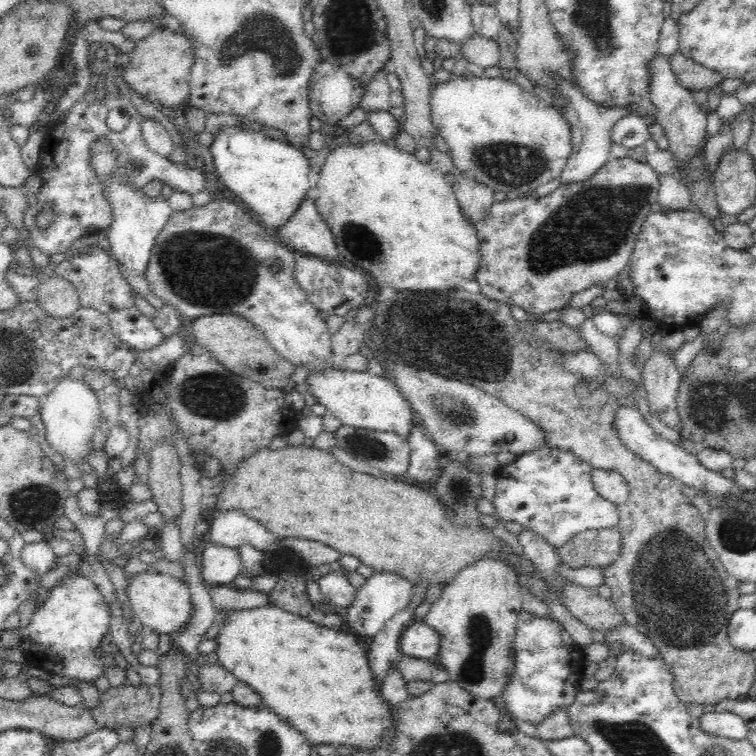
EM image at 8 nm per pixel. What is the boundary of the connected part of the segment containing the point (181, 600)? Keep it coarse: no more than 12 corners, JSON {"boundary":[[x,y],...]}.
{"boundary":[[158,571],[128,578],[136,618],[158,634],[192,616],[189,586]]}

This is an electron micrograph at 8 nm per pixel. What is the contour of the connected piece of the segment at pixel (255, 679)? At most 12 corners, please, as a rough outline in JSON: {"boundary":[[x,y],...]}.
{"boundary":[[230,612],[219,666],[309,743],[392,742],[355,634]]}

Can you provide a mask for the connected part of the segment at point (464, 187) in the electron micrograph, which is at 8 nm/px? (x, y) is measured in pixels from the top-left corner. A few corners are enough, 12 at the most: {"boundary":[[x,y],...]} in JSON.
{"boundary":[[462,175],[453,192],[473,224],[493,206],[495,191]]}

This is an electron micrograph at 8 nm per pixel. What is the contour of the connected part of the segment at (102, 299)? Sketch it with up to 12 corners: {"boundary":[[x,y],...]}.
{"boundary":[[95,244],[55,266],[82,308],[135,305],[120,264]]}

